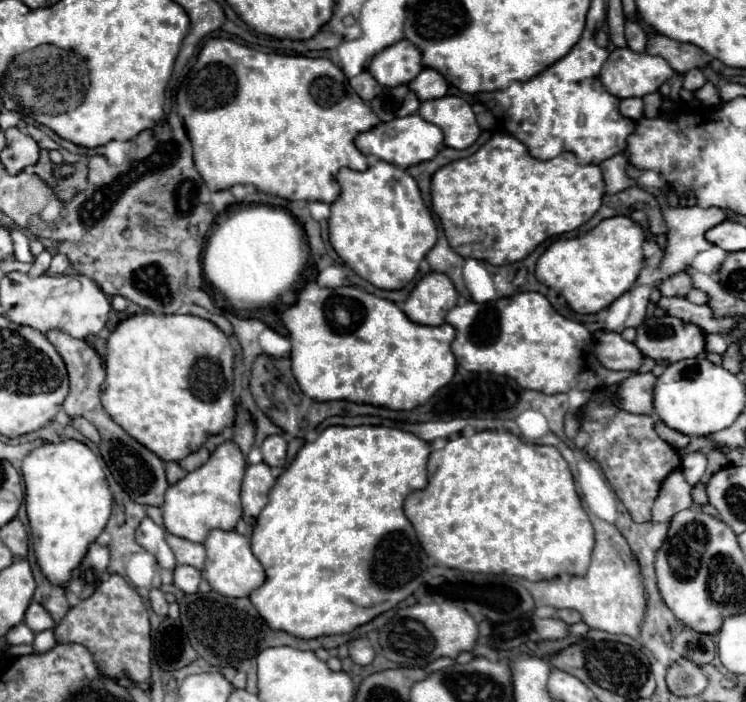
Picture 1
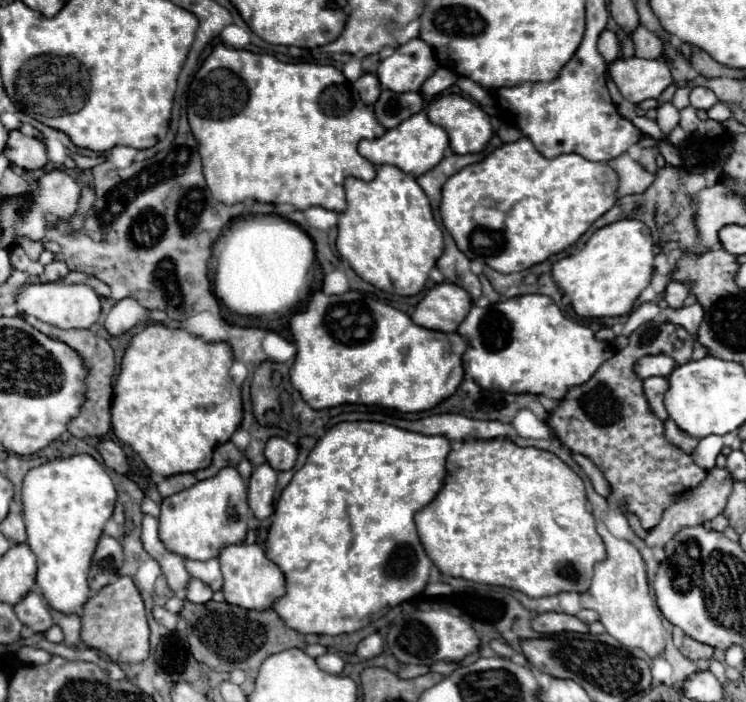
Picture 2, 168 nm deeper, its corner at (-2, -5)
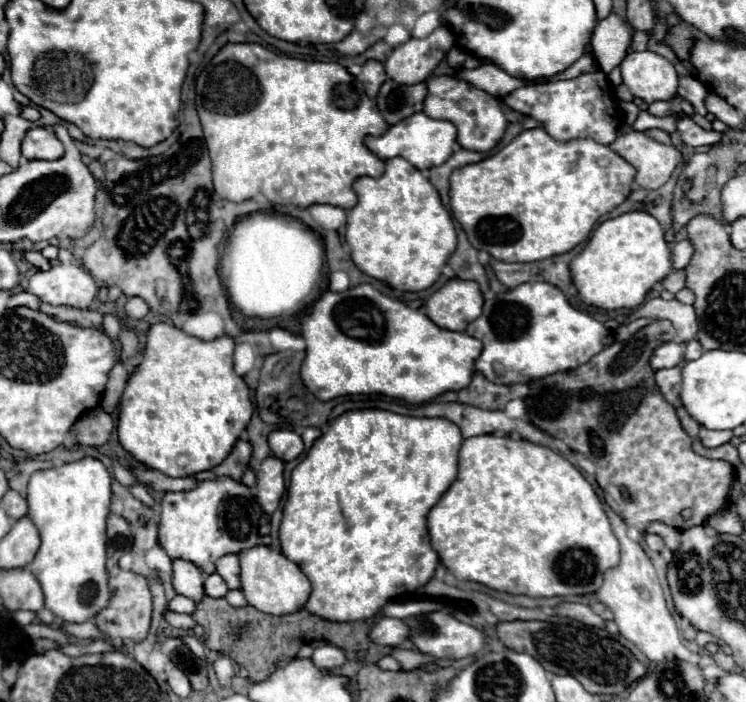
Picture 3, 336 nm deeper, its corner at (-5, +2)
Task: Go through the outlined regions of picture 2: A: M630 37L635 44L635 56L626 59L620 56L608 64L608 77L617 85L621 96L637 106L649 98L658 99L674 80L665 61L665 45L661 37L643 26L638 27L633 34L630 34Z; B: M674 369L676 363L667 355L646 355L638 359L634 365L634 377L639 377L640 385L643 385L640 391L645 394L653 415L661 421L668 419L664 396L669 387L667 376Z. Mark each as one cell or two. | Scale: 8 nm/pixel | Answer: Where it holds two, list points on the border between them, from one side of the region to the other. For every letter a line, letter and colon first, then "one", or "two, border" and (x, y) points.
A: two, border (635, 56), (649, 59), (664, 59)
B: two, border (666, 377), (659, 375), (649, 376), (639, 381)

